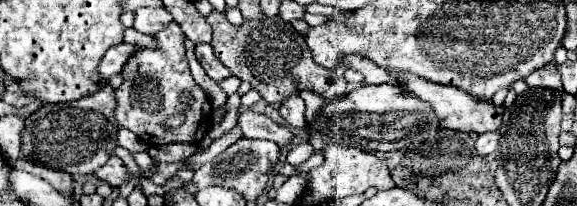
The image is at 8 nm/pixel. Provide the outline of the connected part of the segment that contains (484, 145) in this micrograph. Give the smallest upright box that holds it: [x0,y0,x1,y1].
[474,131,500,157]

